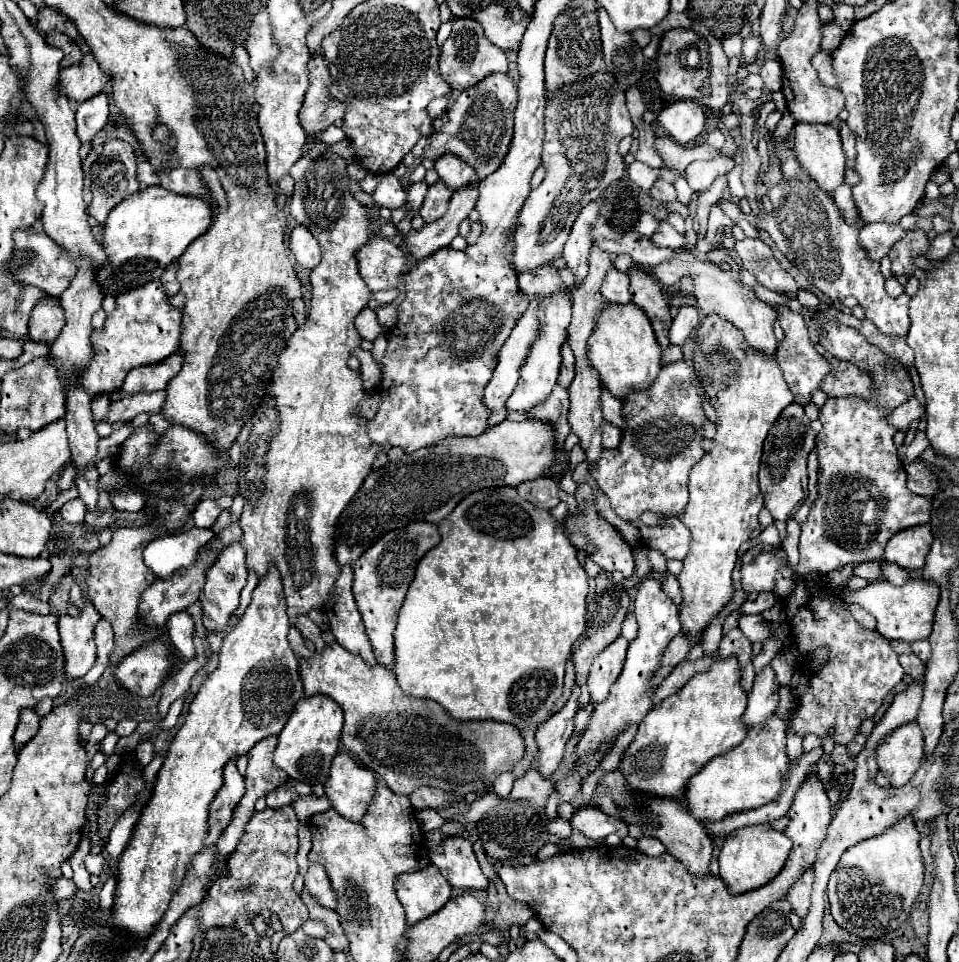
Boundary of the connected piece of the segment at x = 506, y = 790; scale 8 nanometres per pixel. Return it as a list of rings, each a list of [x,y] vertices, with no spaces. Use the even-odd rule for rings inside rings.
[[[505,772],[499,775],[493,784],[492,791],[499,797],[506,797],[510,794],[515,776],[512,772]]]

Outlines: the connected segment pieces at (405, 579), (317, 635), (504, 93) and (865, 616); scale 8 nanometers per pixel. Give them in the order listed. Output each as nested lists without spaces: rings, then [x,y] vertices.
[[[409,523],[405,529],[395,529],[383,535],[371,549],[367,549],[353,565],[355,581],[353,581],[353,595],[357,601],[357,609],[363,617],[363,625],[367,637],[371,641],[373,653],[381,665],[391,667],[395,659],[395,645],[393,645],[393,631],[397,625],[397,613],[403,605],[405,593],[409,583],[413,581],[415,567],[421,557],[439,543],[441,535],[437,525],[431,523]]]
[[[301,615],[301,619],[297,619],[297,623],[295,623],[295,627],[303,633],[303,637],[307,637],[307,639],[311,639],[313,643],[315,643],[315,647],[317,649],[323,649],[323,639],[321,639],[321,631],[319,631],[319,627],[307,617],[307,615]]]
[[[489,75],[477,87],[463,91],[449,107],[449,121],[435,135],[441,139],[429,139],[423,159],[437,161],[439,155],[453,153],[471,166],[479,180],[498,169],[513,139],[513,111],[517,107],[517,87],[509,75]]]
[[[851,605],[851,615],[865,627],[865,629],[876,630],[876,620],[867,611],[863,611],[859,605]]]

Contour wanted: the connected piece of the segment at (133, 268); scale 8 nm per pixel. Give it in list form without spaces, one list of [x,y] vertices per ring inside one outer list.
[[[211,165],[201,167],[203,185],[209,191],[209,199],[177,195],[173,191],[161,189],[159,185],[143,187],[133,195],[125,197],[107,217],[101,227],[103,249],[109,257],[109,263],[99,269],[99,285],[109,295],[121,295],[123,289],[139,287],[147,281],[159,279],[167,265],[175,263],[181,253],[203,235],[213,221],[213,209],[227,207],[227,195],[221,187],[221,181]]]

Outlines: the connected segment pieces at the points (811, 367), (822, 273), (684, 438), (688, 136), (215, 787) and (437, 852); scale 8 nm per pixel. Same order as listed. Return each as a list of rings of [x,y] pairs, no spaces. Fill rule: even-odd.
[[[785,305],[775,307],[775,311],[777,311],[777,319],[779,319],[779,323],[781,323],[783,331],[785,331],[785,341],[781,341],[779,347],[777,347],[777,355],[775,355],[777,357],[777,363],[779,363],[779,367],[781,367],[783,375],[785,375],[785,381],[789,385],[791,393],[795,395],[795,401],[801,403],[801,405],[807,405],[811,401],[811,391],[819,387],[821,379],[831,371],[831,365],[829,365],[829,361],[825,361],[815,351],[813,343],[807,337],[805,321],[803,321],[803,317],[799,313],[793,313]]]
[[[789,111],[783,113],[783,121],[779,121],[779,125],[775,127],[773,135],[771,135],[771,141],[773,141],[773,149],[775,149],[775,155],[779,157],[781,161],[781,173],[783,173],[783,179],[781,183],[777,183],[775,187],[769,189],[767,197],[773,205],[773,211],[771,213],[749,213],[747,215],[747,221],[753,225],[753,227],[759,227],[763,231],[769,233],[769,237],[775,241],[777,249],[807,277],[807,281],[811,285],[815,285],[825,297],[829,297],[831,301],[841,301],[843,297],[849,297],[853,295],[859,305],[863,307],[865,311],[865,317],[871,319],[881,333],[885,335],[907,335],[909,331],[909,295],[901,295],[901,297],[889,297],[883,283],[885,283],[885,277],[879,269],[879,261],[873,261],[869,259],[869,253],[865,249],[861,249],[861,243],[859,243],[859,225],[851,225],[845,221],[843,213],[837,209],[835,201],[831,195],[825,195],[825,191],[821,191],[821,187],[817,187],[817,183],[813,183],[813,179],[809,179],[809,173],[803,171],[803,167],[797,163],[797,157],[795,157],[795,151],[791,149],[791,131],[793,131],[795,123],[793,123],[793,117],[789,115]]]
[[[677,361],[671,365],[661,367],[659,377],[651,383],[649,389],[645,391],[631,391],[625,399],[623,399],[623,419],[625,419],[625,427],[623,427],[623,439],[621,439],[621,447],[617,447],[617,451],[609,451],[603,449],[601,459],[597,463],[591,465],[591,477],[595,477],[597,485],[603,489],[603,493],[607,495],[607,499],[611,501],[613,511],[623,519],[629,521],[631,525],[635,525],[641,531],[643,541],[647,543],[647,547],[661,551],[667,559],[683,559],[689,551],[689,543],[691,543],[691,533],[689,529],[683,525],[683,521],[679,519],[679,513],[685,509],[689,493],[687,493],[687,475],[689,469],[703,457],[703,449],[701,449],[701,425],[705,421],[705,413],[701,407],[703,395],[701,395],[701,383],[695,377],[695,371],[691,365],[687,365],[685,361]],[[645,511],[653,511],[663,519],[663,525],[645,525],[639,517]]]
[[[677,101],[657,115],[666,133],[679,145],[689,147],[705,129],[705,113],[695,101]]]
[[[271,567],[255,587],[253,599],[245,609],[245,613],[237,619],[237,625],[225,635],[223,647],[219,651],[219,667],[201,685],[197,697],[191,701],[185,725],[179,729],[169,747],[167,759],[157,775],[153,795],[149,803],[143,807],[135,833],[119,861],[111,925],[127,931],[137,939],[145,939],[153,933],[155,925],[161,921],[163,913],[167,911],[171,897],[181,885],[181,879],[185,877],[191,855],[203,849],[203,839],[207,833],[207,815],[209,815],[207,809],[223,783],[225,763],[233,757],[245,755],[257,741],[269,735],[279,735],[287,719],[291,717],[295,703],[303,697],[299,663],[287,641],[289,627],[291,623],[287,617],[287,603],[281,587],[281,577],[277,567]]]
[[[461,835],[445,837],[429,849],[431,863],[441,871],[451,887],[457,889],[487,889],[489,881],[483,875],[471,843]]]

